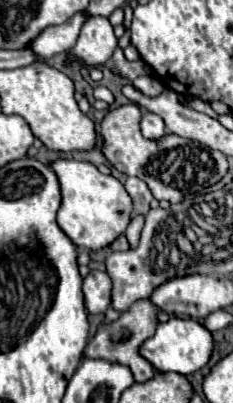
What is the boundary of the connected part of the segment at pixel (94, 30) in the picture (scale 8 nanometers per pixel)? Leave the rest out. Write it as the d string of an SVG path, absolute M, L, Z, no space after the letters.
M88 18L82 26L82 32L76 44L66 52L66 64L80 62L84 66L104 66L114 54L118 40L112 32L108 18Z

